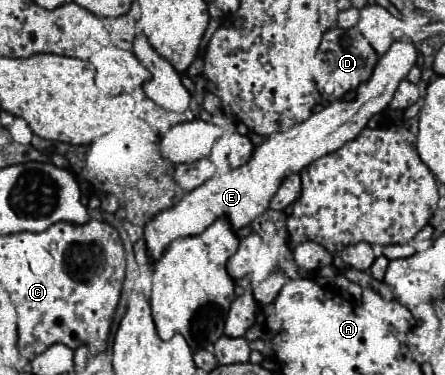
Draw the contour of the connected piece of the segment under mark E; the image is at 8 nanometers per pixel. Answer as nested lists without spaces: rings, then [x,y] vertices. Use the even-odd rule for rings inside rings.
[[[394,42],[390,50],[380,58],[372,78],[358,88],[358,96],[354,102],[342,102],[334,100],[320,112],[312,114],[306,122],[294,124],[292,128],[284,132],[272,134],[264,144],[260,144],[252,156],[252,160],[236,170],[230,170],[226,174],[216,174],[214,178],[206,180],[202,186],[188,192],[176,206],[158,212],[150,222],[144,226],[144,242],[146,242],[146,254],[150,258],[150,268],[146,274],[152,274],[152,264],[156,264],[166,248],[184,236],[198,236],[202,234],[212,222],[218,218],[228,218],[232,224],[232,230],[240,230],[244,226],[250,226],[260,214],[268,210],[268,204],[272,196],[276,194],[282,180],[294,172],[300,172],[314,160],[336,152],[346,142],[354,140],[366,122],[382,112],[388,102],[392,100],[398,84],[408,76],[410,68],[416,64],[416,48],[410,42]]]

